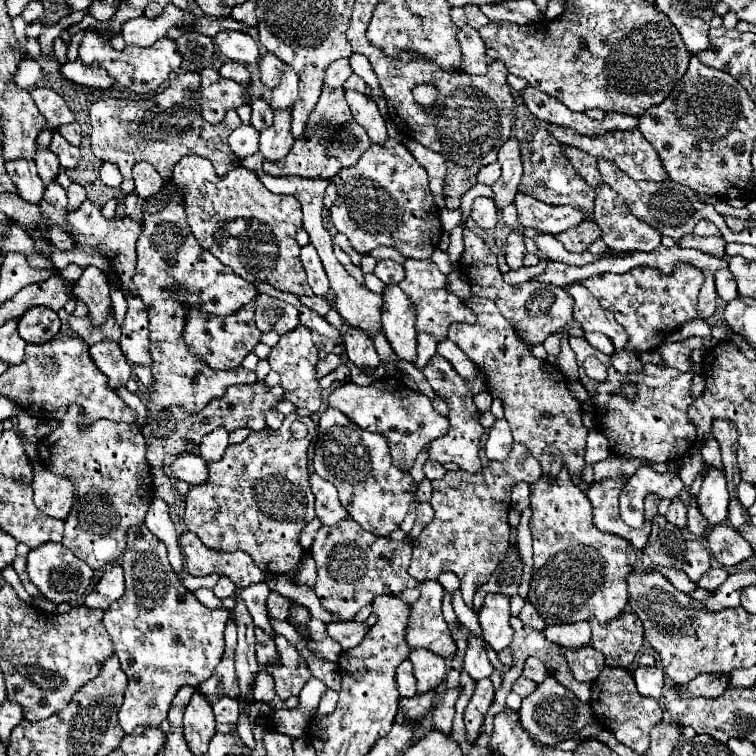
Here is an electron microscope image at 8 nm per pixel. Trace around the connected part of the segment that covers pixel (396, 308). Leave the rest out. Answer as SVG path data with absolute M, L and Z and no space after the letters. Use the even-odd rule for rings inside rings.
M395 284L383 292L383 334L401 360L417 360L417 330L415 330L415 306L403 290Z

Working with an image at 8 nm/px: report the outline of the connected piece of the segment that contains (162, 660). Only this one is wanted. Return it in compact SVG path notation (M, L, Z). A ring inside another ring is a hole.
M144 524L129 529L127 548L123 552L123 568L131 568L125 570L125 594L115 604L111 604L103 618L103 624L113 638L115 654L129 680L125 702L119 710L119 724L125 734L133 732L135 726L157 728L167 718L167 710L179 688L187 684L199 686L213 674L223 656L223 628L229 620L227 610L209 610L183 586L181 576L169 564L166 546Z

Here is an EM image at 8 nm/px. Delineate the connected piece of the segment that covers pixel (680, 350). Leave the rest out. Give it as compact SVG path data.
M687 338L685 342L679 342L679 344L673 344L673 342L665 342L659 346L659 352L663 356L663 362L669 366L669 368L677 368L679 372L687 372L691 370L693 362L691 362L691 352L699 348L699 350L705 350L703 348L703 342L701 338Z

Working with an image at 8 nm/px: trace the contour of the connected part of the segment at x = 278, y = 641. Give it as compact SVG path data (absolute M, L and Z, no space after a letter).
M275 636L273 640L279 654L279 662L269 664L267 672L275 678L275 692L283 700L291 696L299 696L301 688L311 678L311 670L307 668L305 658L297 652L297 648L287 638Z

